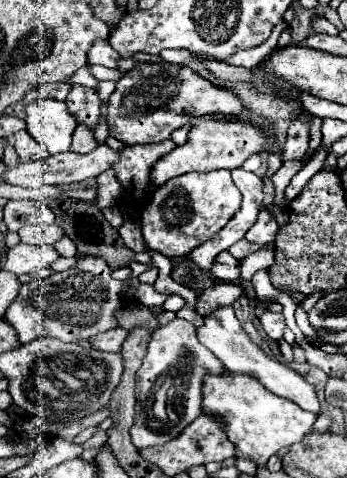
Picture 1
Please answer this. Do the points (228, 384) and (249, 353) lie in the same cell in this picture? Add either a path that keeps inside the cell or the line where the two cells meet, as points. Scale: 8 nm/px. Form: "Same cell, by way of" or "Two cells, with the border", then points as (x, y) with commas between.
Two cells, with the border (226, 370), (232, 374), (254, 377), (254, 380), (259, 381), (271, 393), (289, 399), (289, 401), (299, 405), (301, 409), (307, 411)

